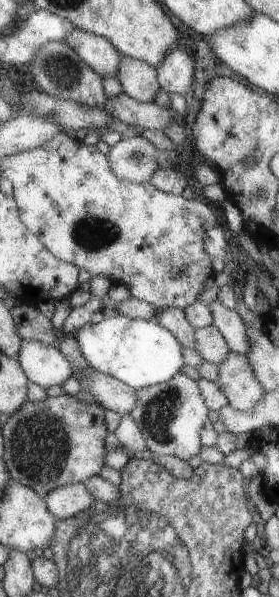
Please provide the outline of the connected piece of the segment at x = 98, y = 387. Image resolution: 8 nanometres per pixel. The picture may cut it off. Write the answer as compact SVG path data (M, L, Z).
M87 368L76 373L72 371L70 376L79 379L81 387L104 409L110 409L123 416L129 413L134 405L135 390L101 371Z

